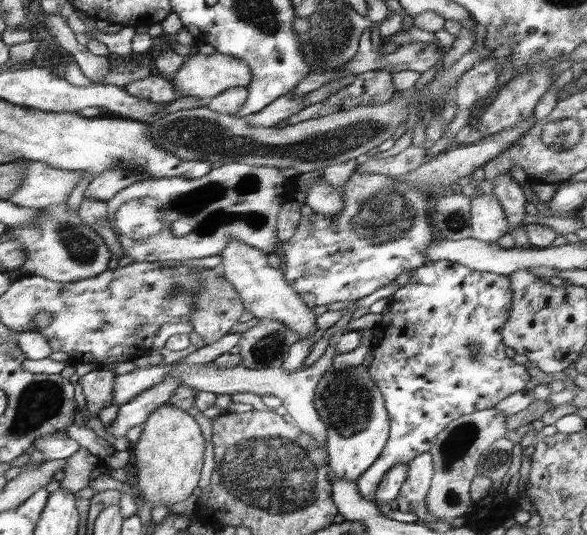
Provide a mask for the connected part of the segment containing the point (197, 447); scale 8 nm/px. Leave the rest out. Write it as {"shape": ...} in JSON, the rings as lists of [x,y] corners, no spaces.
{"shape":[[[164,404],[154,410],[142,424],[140,439],[133,445],[136,463],[133,485],[140,502],[148,502],[151,508],[165,507],[183,502],[198,487],[202,471],[204,437],[200,425],[182,408]]]}

